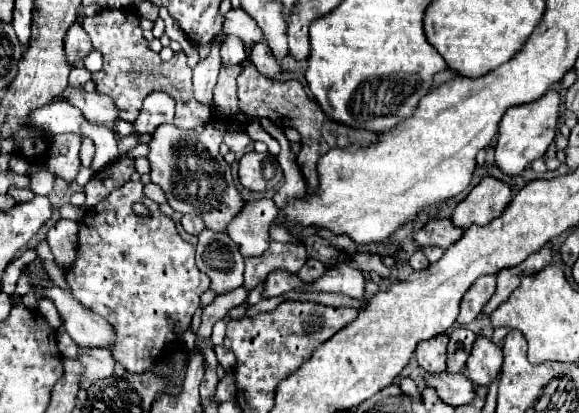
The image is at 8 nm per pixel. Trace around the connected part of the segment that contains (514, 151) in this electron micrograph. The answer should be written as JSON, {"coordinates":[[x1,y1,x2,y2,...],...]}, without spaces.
{"coordinates":[[556,90,546,92,542,98,530,104,508,108,500,120,498,140,496,140,496,166,506,176,520,176,536,158,544,158,548,146,554,142,558,120,560,120,560,94]]}

